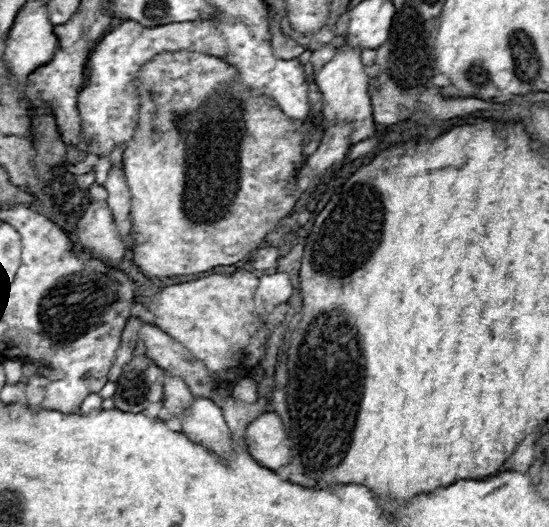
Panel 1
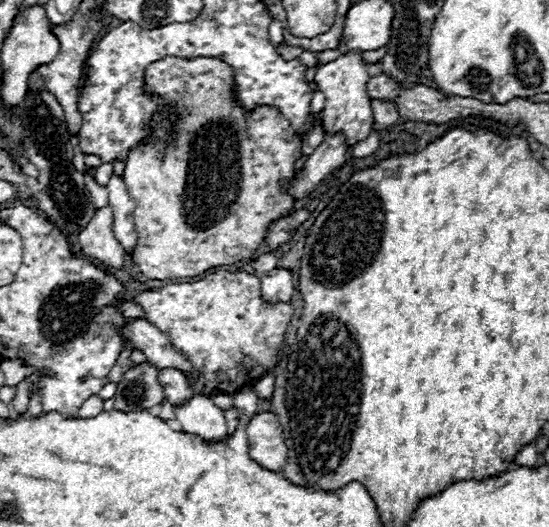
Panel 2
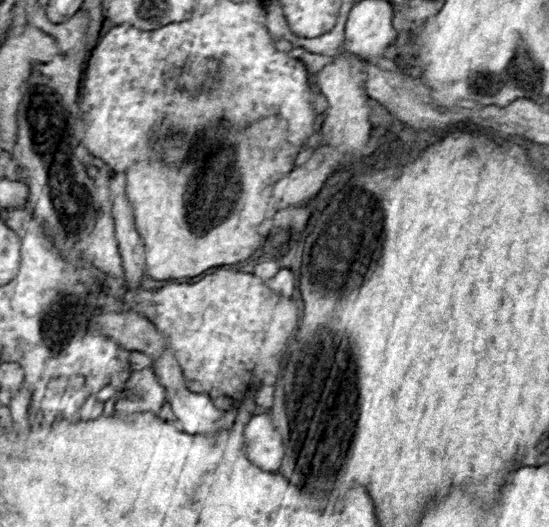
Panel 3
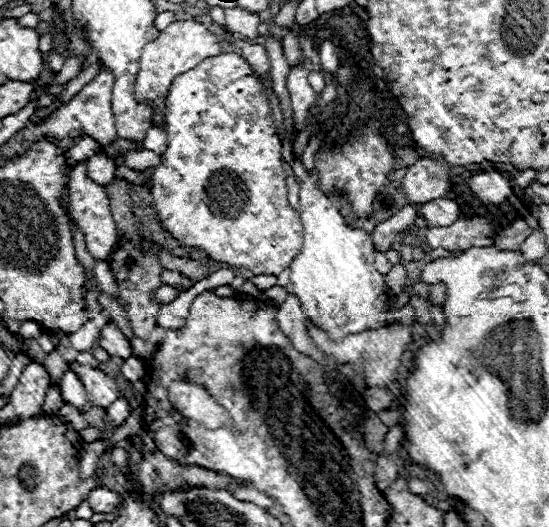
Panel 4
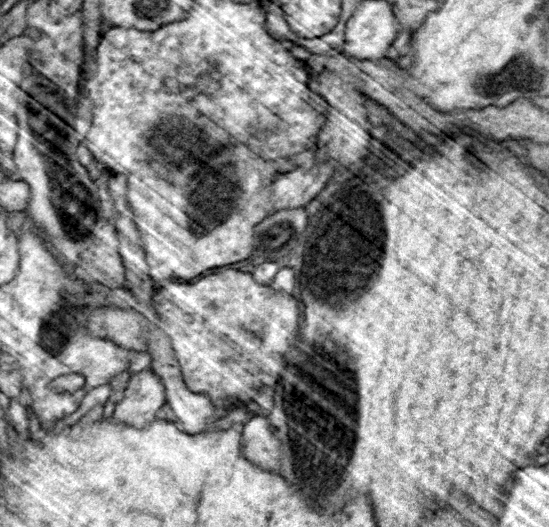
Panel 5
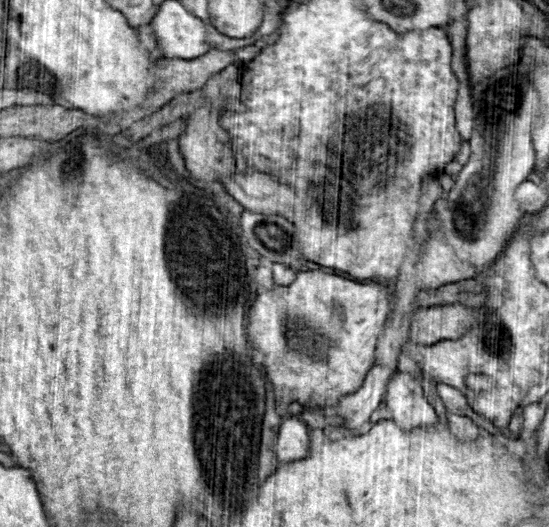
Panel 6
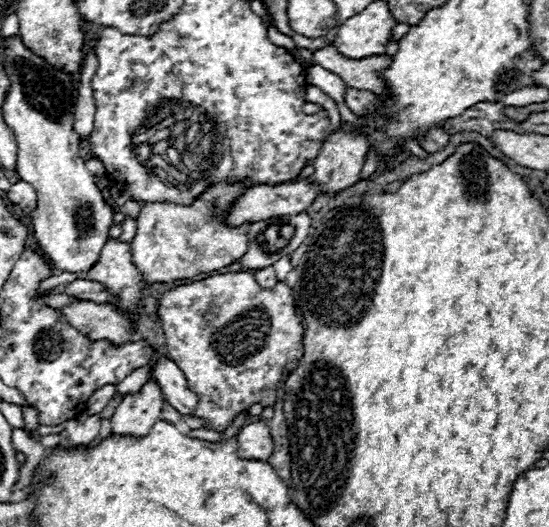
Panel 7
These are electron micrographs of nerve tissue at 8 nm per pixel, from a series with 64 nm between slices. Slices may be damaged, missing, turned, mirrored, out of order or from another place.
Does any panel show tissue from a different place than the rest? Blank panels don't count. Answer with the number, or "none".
4

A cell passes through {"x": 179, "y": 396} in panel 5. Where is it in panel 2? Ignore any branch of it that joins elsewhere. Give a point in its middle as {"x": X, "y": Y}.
{"x": 201, "y": 416}

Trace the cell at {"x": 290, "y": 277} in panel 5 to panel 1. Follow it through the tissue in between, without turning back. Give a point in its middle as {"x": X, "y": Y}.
{"x": 274, "y": 290}

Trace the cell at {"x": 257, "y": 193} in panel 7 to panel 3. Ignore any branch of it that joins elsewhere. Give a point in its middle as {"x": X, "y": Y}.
{"x": 299, "y": 185}

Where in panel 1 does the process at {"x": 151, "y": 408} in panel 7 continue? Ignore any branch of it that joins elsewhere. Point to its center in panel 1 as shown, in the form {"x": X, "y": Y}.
{"x": 142, "y": 382}

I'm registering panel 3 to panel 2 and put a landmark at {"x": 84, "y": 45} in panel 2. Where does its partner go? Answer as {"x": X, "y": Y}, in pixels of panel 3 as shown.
{"x": 84, "y": 45}

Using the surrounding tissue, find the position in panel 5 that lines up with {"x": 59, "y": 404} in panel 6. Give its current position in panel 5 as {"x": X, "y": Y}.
{"x": 489, "y": 404}

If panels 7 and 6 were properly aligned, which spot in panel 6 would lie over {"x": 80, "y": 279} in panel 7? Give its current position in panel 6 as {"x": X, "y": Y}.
{"x": 468, "y": 279}

